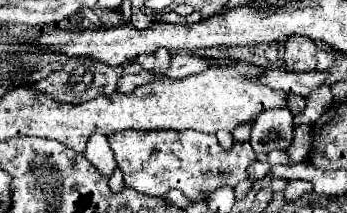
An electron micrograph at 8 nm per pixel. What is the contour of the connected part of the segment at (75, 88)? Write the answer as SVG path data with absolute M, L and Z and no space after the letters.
M67 59L67 63L59 71L49 73L45 79L37 81L33 87L45 91L49 97L57 101L79 105L99 95L113 95L117 91L121 73L123 73L123 67L107 67L105 63L95 63L93 59Z

